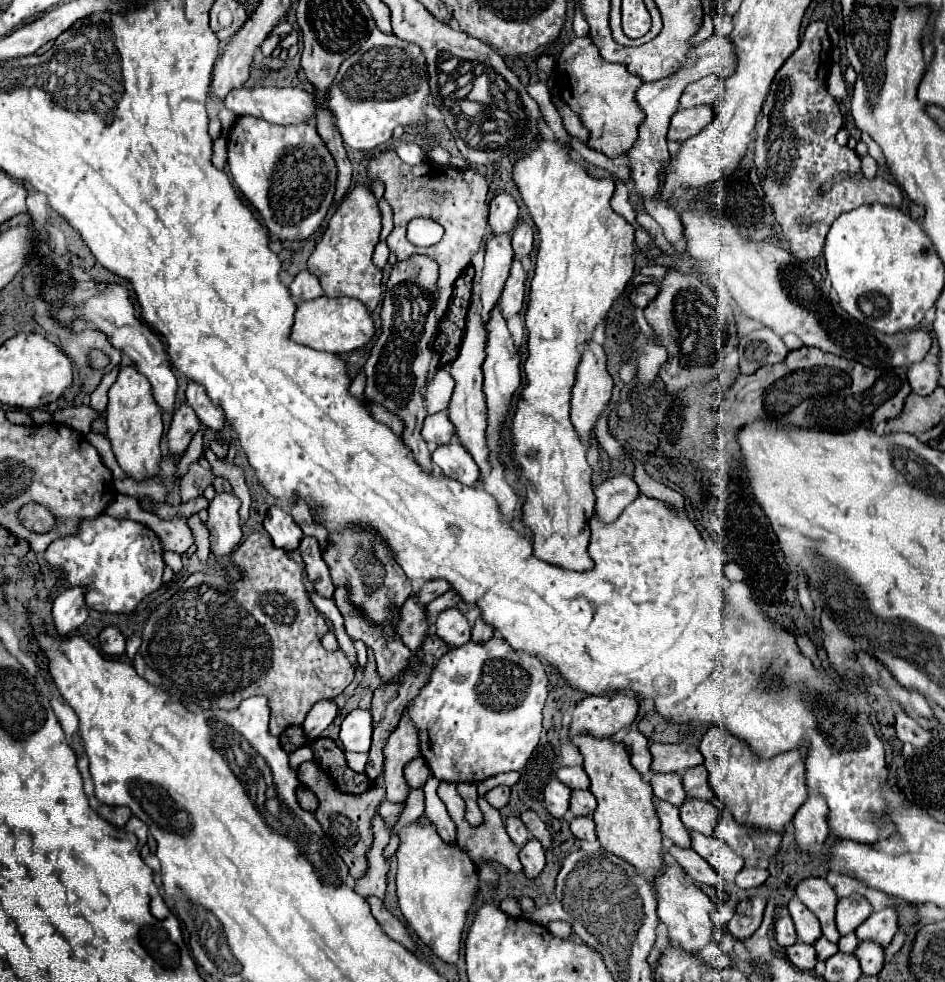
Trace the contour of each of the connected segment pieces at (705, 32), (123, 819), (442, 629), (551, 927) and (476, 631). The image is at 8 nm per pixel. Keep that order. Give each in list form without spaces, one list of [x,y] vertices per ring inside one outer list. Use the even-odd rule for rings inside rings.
[[[704,16],[704,24],[702,24],[702,28],[698,30],[698,34],[692,38],[692,42],[694,42],[694,44],[700,44],[700,42],[704,42],[708,36],[712,36],[712,32],[714,32],[712,18],[710,18],[710,16]]]
[[[98,806],[96,810],[106,822],[110,822],[114,828],[124,828],[124,824],[128,822],[128,818],[132,816],[132,812],[128,808],[110,808],[110,806]]]
[[[458,608],[444,610],[436,622],[436,634],[450,646],[462,646],[470,640],[470,624]]]
[[[564,921],[551,922],[547,925],[547,928],[552,935],[562,939],[567,939],[573,932],[570,924]]]
[[[478,618],[478,620],[474,622],[474,628],[472,628],[472,640],[474,640],[474,642],[486,642],[486,640],[490,640],[492,636],[494,636],[494,628],[492,628],[490,624],[482,622],[482,618]]]

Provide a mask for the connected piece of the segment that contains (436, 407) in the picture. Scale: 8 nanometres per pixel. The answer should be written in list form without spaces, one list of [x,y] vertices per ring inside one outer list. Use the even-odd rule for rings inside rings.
[[[436,370],[432,380],[426,384],[426,390],[424,390],[426,412],[436,414],[436,412],[446,410],[448,402],[450,402],[450,396],[452,396],[452,390],[454,390],[452,376],[444,370]]]

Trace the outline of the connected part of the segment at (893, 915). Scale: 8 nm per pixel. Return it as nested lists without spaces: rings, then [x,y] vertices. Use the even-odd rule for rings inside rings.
[[[894,906],[874,912],[866,922],[856,928],[858,940],[874,940],[882,946],[888,946],[898,930],[898,912]]]

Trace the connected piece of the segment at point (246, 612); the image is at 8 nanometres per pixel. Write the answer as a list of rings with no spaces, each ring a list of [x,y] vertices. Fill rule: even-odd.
[[[252,532],[230,556],[228,564],[214,564],[204,572],[194,572],[178,586],[174,596],[150,612],[142,628],[140,654],[162,678],[162,688],[186,704],[208,710],[232,710],[248,696],[266,696],[270,706],[270,734],[282,736],[286,728],[304,722],[314,702],[332,700],[354,678],[354,666],[342,648],[326,652],[320,644],[320,636],[326,630],[324,616],[306,596],[300,566],[284,550],[276,548],[266,534]],[[230,566],[242,572],[240,578],[228,574]]]

